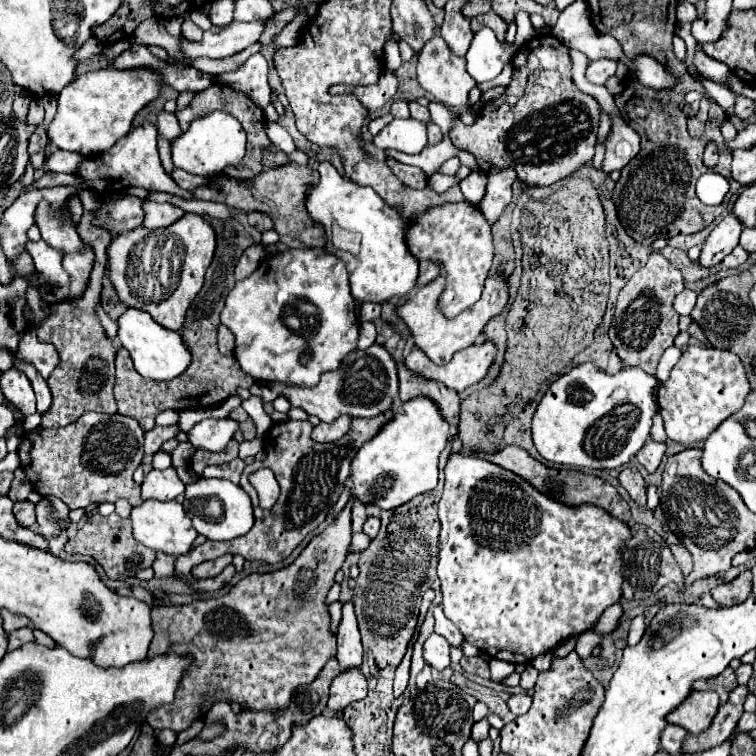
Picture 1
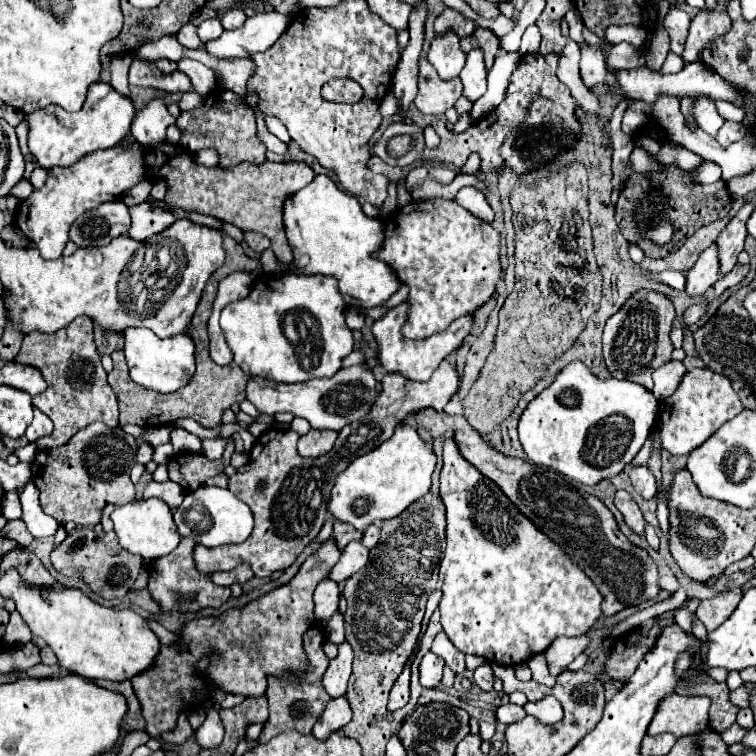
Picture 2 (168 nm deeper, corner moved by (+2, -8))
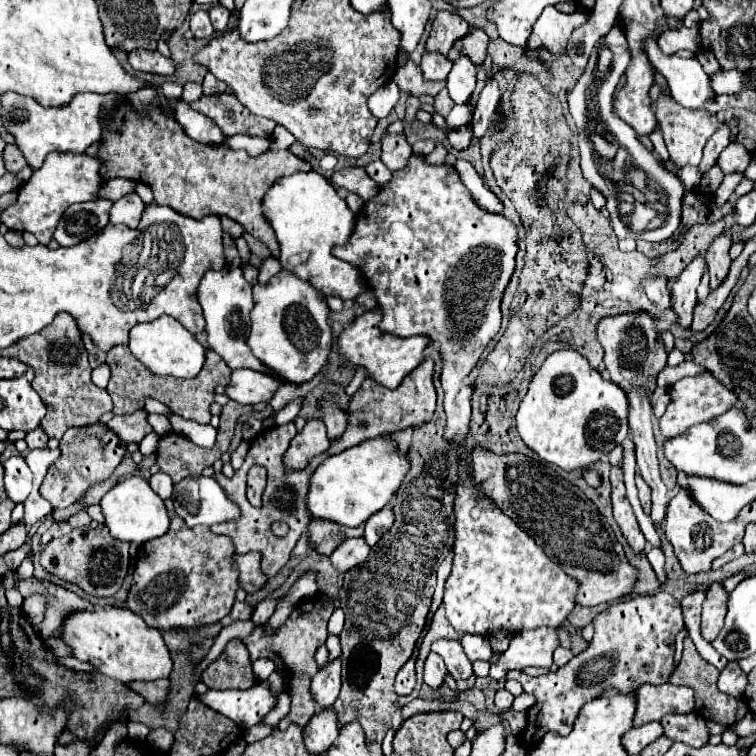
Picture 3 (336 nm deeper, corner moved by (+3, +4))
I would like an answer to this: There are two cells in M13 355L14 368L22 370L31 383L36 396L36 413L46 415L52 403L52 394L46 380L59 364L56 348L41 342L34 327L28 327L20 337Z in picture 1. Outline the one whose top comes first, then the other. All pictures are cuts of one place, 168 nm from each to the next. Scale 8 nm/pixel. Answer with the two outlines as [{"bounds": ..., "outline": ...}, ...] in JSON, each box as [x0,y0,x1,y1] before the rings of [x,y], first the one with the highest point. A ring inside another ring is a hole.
[{"bounds":[13,327,59,381],"outline":[[[28,327],[24,335],[20,337],[13,355],[20,363],[31,364],[45,381],[49,379],[51,373],[54,373],[55,367],[59,364],[56,348],[41,342],[34,327]]]},{"bounds":[13,357,52,415],"outline":[[[13,357],[13,363],[14,368],[22,370],[31,383],[32,391],[36,396],[36,413],[46,415],[46,412],[50,411],[52,403],[52,394],[47,381],[39,375],[39,372],[35,371],[31,364],[20,363],[16,357]]]}]

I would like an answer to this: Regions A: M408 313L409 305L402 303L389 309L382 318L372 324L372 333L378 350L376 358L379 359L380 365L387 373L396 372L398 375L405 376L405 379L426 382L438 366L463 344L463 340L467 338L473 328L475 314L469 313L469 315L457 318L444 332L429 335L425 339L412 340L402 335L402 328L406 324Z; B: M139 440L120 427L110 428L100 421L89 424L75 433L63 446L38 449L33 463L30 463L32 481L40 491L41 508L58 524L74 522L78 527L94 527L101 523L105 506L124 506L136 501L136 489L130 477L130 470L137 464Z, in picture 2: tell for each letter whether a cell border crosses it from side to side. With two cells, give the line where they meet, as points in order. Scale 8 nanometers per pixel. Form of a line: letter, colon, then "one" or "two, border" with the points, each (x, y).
A: one
B: one

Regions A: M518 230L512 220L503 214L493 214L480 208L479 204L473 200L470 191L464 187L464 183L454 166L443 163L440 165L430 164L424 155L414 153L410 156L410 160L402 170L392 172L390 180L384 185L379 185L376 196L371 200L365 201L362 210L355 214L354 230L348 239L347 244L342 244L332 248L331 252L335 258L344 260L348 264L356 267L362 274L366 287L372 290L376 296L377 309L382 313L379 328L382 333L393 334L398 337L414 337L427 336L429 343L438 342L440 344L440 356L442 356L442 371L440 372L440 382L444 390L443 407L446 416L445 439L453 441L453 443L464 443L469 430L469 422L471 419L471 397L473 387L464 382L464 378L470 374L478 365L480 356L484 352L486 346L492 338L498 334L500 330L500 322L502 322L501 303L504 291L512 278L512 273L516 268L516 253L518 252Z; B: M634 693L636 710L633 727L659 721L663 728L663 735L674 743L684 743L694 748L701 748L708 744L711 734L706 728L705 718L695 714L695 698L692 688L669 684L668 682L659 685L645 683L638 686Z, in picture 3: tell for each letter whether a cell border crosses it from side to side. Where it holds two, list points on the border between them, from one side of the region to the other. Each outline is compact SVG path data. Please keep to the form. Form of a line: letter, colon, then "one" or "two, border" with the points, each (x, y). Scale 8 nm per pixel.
A: one
B: two, border (694, 712), (668, 712), (658, 720)

